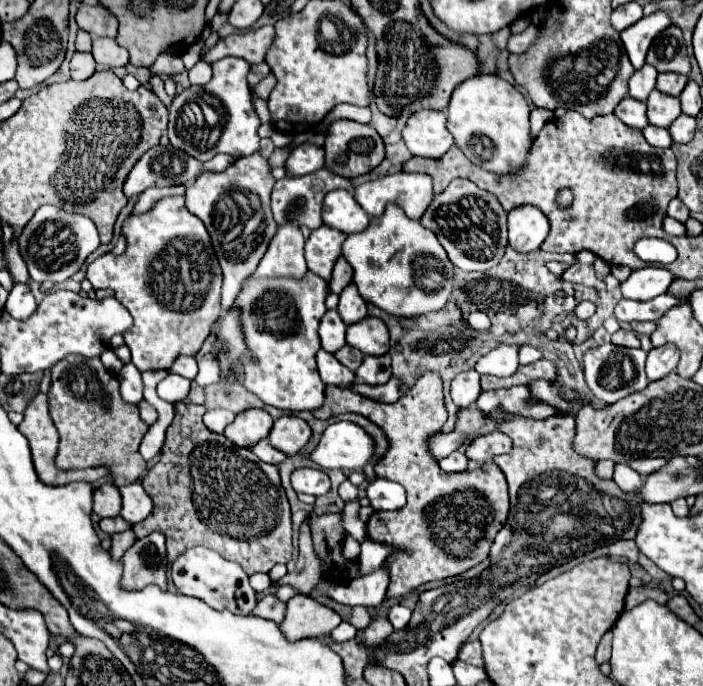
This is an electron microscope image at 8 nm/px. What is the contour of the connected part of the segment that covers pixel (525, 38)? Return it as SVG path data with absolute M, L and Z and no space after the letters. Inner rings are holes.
M531 25L527 27L523 33L517 33L517 35L511 35L509 37L509 43L507 43L507 51L509 53L523 53L533 41L535 41L535 35L537 33L537 27Z

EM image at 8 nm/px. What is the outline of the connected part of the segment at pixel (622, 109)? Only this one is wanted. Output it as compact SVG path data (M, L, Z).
M627 95L627 97L617 105L615 115L617 115L625 125L629 125L629 127L633 127L633 129L645 129L645 125L649 123L645 111L647 111L647 105L645 105L643 101L637 101L637 99L633 99L633 97Z

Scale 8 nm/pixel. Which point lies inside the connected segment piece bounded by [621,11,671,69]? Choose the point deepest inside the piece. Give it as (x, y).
(636, 38)

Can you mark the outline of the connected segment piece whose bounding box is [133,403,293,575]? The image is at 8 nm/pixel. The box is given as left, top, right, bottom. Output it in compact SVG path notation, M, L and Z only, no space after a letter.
M175 403L175 419L167 429L167 439L161 451L161 459L155 467L151 467L141 481L147 495L153 501L153 513L133 525L135 535L147 537L153 531L161 531L167 537L167 559L173 563L179 553L189 547L209 547L223 555L225 559L237 561L247 575L253 573L269 573L273 565L287 563L291 559L291 511L287 495L281 487L279 469L275 465L267 465L255 457L251 449L243 449L233 445L225 435L217 435L203 425L203 413L207 407L203 405L187 405Z

